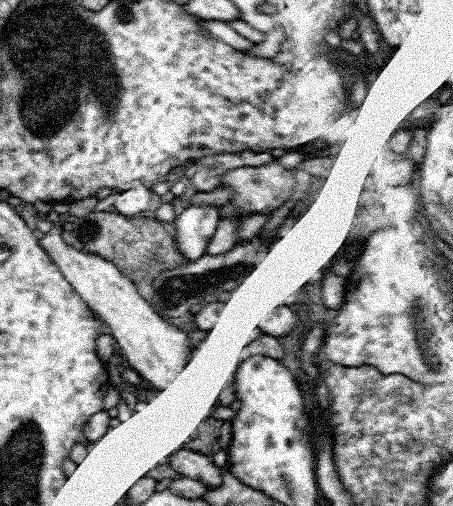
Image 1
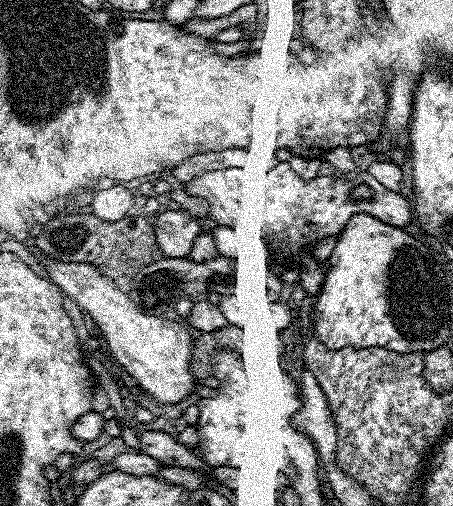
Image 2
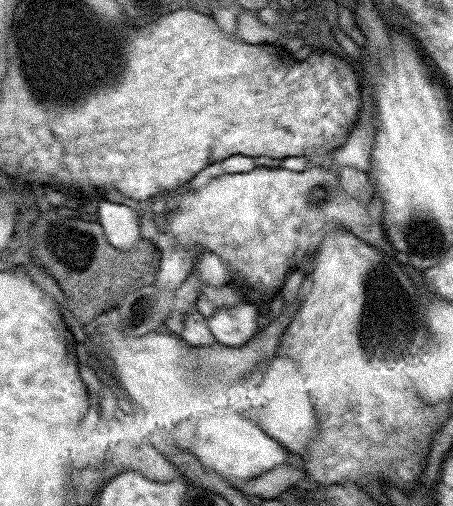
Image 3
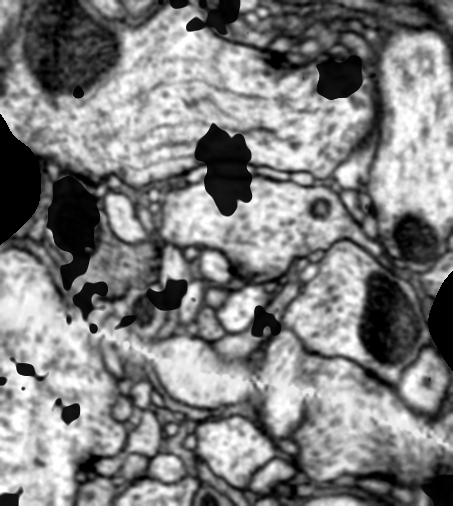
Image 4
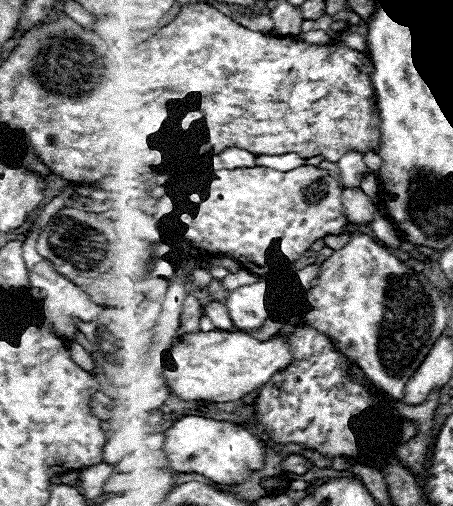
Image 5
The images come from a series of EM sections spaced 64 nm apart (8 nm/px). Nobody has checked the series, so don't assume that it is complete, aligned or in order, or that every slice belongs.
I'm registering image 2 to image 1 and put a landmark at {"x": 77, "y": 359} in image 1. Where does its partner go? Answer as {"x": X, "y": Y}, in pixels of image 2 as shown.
{"x": 63, "y": 360}

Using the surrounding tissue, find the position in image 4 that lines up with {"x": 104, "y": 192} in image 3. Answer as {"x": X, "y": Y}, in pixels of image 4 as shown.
{"x": 108, "y": 181}

